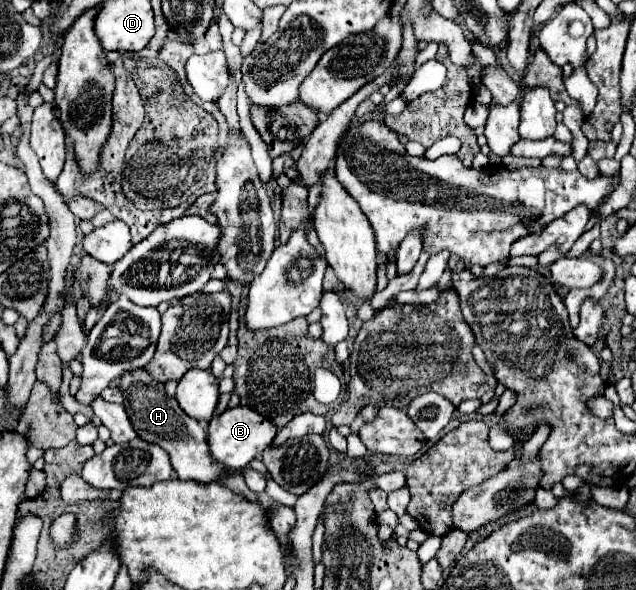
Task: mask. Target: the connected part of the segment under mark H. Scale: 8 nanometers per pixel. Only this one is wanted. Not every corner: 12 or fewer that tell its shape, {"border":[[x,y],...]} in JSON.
{"border":[[145,370],[119,378],[139,438],[179,480],[221,482],[203,426]]}

